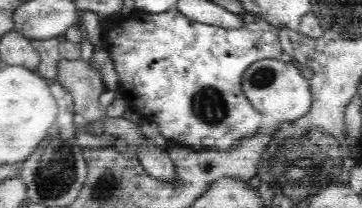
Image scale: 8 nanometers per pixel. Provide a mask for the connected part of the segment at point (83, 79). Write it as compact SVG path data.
M62 58L54 79L71 93L75 111L91 123L104 116L99 97L107 91L101 70L95 62Z

